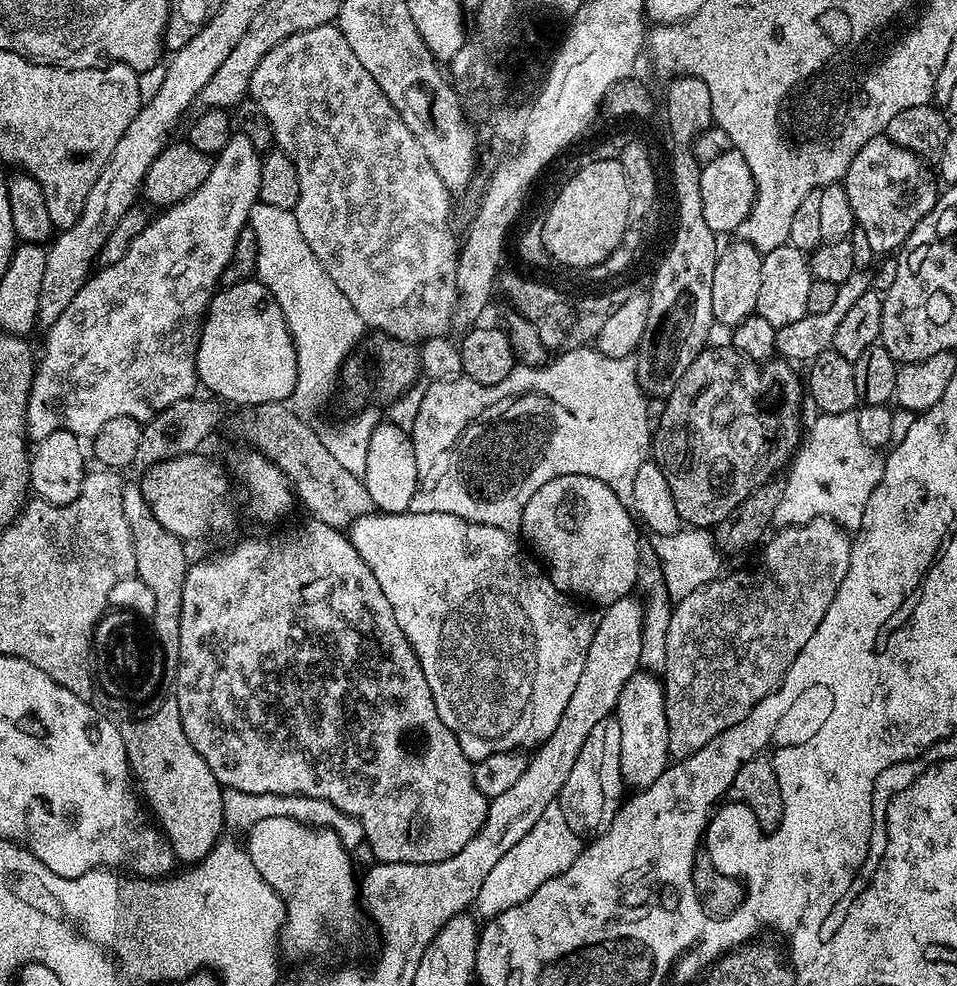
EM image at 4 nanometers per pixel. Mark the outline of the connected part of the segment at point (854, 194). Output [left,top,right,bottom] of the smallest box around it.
[842,134,937,254]

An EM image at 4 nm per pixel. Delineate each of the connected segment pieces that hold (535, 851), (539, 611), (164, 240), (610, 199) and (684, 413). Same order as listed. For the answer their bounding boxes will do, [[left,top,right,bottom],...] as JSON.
[[475,803,582,918],[350,511,597,761],[28,130,262,442],[542,159,630,270],[651,346,802,529]]

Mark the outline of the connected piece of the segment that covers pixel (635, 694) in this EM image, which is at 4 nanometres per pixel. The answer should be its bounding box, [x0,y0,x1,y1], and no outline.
[614,670,670,790]

